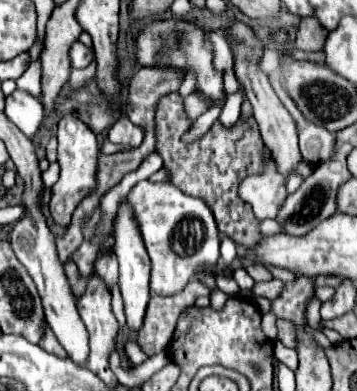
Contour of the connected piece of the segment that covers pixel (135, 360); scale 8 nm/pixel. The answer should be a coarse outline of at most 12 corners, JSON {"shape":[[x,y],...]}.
{"shape":[[134,338],[124,344],[124,356],[138,366],[146,360]]}

